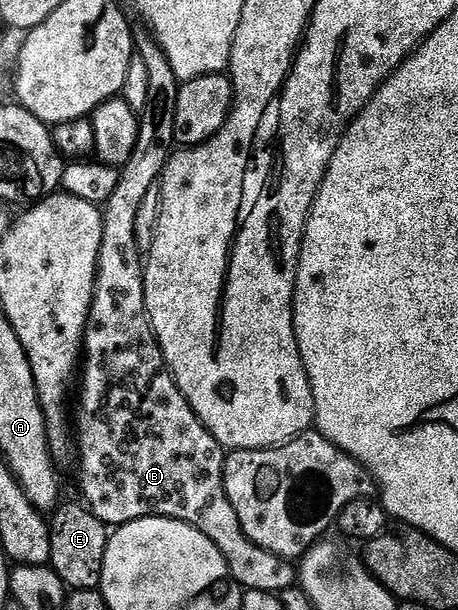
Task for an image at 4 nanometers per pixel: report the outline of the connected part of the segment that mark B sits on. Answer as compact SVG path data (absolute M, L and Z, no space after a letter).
M150 35L138 37L137 55L149 70L149 99L145 102L145 110L138 113L137 146L133 148L133 155L127 159L127 163L122 165L117 190L113 190L102 209L99 269L95 279L93 306L83 335L81 379L77 384L79 405L76 408L74 405L73 408L73 440L77 445L77 460L79 456L79 488L83 491L81 500L100 522L108 526L128 524L131 520L140 520L146 516L164 516L185 522L205 534L205 538L209 538L213 546L221 550L221 554L227 559L231 577L240 588L252 592L282 594L296 583L296 565L257 546L245 534L237 510L233 510L223 485L225 449L199 421L197 414L183 397L182 390L175 385L175 378L167 367L163 351L155 339L155 331L151 328L151 319L147 316L143 289L145 260L137 242L137 212L145 202L149 188L160 183L167 161L171 159L176 147L173 118L177 110L181 81L173 74L173 68L169 66L169 60L165 58L159 43L151 39Z

